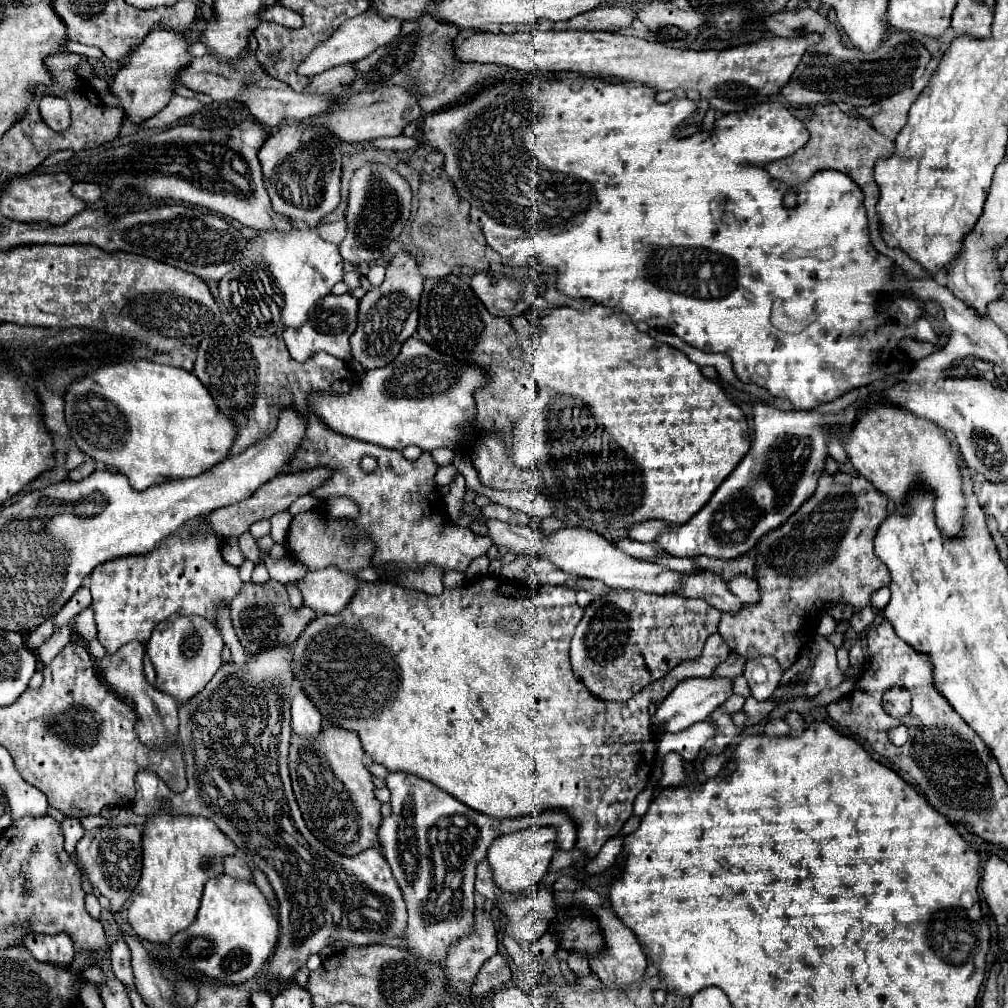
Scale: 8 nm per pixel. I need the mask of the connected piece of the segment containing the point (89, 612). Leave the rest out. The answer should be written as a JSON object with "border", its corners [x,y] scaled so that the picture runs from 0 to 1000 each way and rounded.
{"border":[[[84,604],[84,608],[78,608],[74,612],[74,626],[84,634],[90,636],[94,632],[94,620],[92,620],[92,604]]]}

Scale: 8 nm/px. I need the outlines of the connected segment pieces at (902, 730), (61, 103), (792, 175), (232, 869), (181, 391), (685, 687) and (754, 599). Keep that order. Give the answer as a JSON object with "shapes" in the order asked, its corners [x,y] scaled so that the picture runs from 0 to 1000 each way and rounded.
{"shapes":[[[[892,719],[892,721],[886,721],[886,723],[882,723],[882,733],[884,733],[884,737],[886,739],[896,739],[898,735],[900,735],[900,731],[902,731],[902,723],[898,721],[898,719]]],[[[45,94],[39,102],[39,110],[43,120],[53,128],[53,130],[64,130],[68,126],[68,102],[61,96],[55,94]]],[[[822,102],[822,104],[809,104],[809,106],[805,106],[805,110],[807,110],[807,116],[803,116],[799,120],[801,130],[805,132],[805,138],[801,140],[799,146],[795,146],[791,152],[778,157],[777,160],[767,160],[767,162],[759,164],[759,168],[763,168],[763,174],[773,178],[775,182],[779,182],[783,186],[787,186],[787,184],[791,184],[795,180],[801,180],[803,176],[807,176],[807,172],[811,172],[814,168],[830,168],[830,170],[842,174],[856,188],[866,245],[872,251],[884,255],[896,267],[896,271],[902,277],[916,277],[916,275],[920,275],[922,271],[912,261],[902,257],[902,253],[898,253],[898,249],[880,245],[876,235],[874,235],[874,219],[872,219],[872,213],[868,209],[868,203],[870,203],[870,182],[866,178],[866,166],[868,166],[870,158],[882,156],[888,150],[886,138],[876,136],[872,130],[868,130],[866,124],[860,118],[856,118],[852,114],[836,112],[832,108],[832,104],[826,104],[826,102]]],[[[233,848],[223,850],[223,854],[221,854],[221,862],[223,862],[225,868],[229,868],[229,870],[233,870],[233,872],[251,874],[251,870],[249,870],[249,860],[247,860],[241,852],[237,852],[237,850],[233,850]]],[[[152,358],[108,362],[108,366],[100,366],[86,372],[82,378],[72,380],[64,392],[64,416],[76,443],[90,455],[116,463],[136,487],[207,467],[227,451],[227,445],[235,436],[235,424],[217,408],[209,390],[191,370]]],[[[703,672],[703,674],[682,674],[676,676],[668,688],[652,701],[650,707],[650,721],[648,725],[652,725],[652,721],[656,721],[662,727],[674,727],[682,721],[686,721],[688,717],[699,715],[711,701],[715,701],[723,691],[727,689],[727,674],[719,674],[719,672]]],[[[733,570],[727,576],[721,578],[725,588],[731,590],[739,600],[747,600],[753,598],[753,580],[749,574],[741,572],[741,570]]]]}

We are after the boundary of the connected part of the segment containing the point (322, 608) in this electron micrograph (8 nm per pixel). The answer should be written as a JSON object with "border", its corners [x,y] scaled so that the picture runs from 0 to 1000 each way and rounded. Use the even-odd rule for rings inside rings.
{"border":[[[336,564],[307,566],[299,576],[295,576],[295,582],[301,588],[301,598],[318,610],[336,608],[356,580],[358,576],[352,570],[338,568]]]}

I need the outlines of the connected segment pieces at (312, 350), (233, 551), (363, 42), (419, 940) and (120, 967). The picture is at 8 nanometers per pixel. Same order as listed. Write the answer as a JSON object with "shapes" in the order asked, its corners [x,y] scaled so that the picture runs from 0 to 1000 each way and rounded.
{"shapes":[[[[326,291],[326,295],[320,295],[318,301],[307,309],[307,314],[299,324],[281,326],[281,330],[279,330],[291,356],[305,358],[309,352],[322,348],[330,354],[346,358],[348,356],[346,334],[350,332],[350,328],[354,324],[354,307],[356,307],[356,297],[352,297],[348,291],[340,291],[340,293]]],[[[225,535],[223,537],[223,543],[221,543],[221,553],[223,553],[223,557],[225,559],[229,559],[229,561],[233,561],[233,563],[237,563],[241,557],[243,557],[243,553],[241,553],[241,549],[237,547],[237,541],[235,541],[235,535]]],[[[364,9],[362,13],[338,23],[336,29],[330,31],[324,41],[316,43],[314,49],[311,49],[307,53],[307,57],[303,57],[303,61],[299,61],[299,64],[295,66],[295,72],[301,74],[301,76],[311,76],[311,74],[316,74],[318,70],[324,70],[324,68],[330,68],[330,66],[336,66],[336,64],[342,64],[342,63],[352,63],[356,59],[362,59],[372,49],[376,49],[376,47],[384,45],[386,41],[390,41],[390,37],[394,37],[396,31],[398,31],[398,21],[378,19],[370,9]]],[[[384,767],[382,779],[388,785],[388,809],[378,814],[376,818],[376,838],[384,858],[388,860],[390,872],[394,874],[402,898],[404,898],[404,922],[402,922],[402,941],[410,947],[424,951],[426,955],[439,955],[445,947],[445,939],[467,928],[471,924],[471,896],[469,896],[469,874],[471,874],[471,858],[481,852],[485,838],[501,828],[511,824],[525,824],[533,820],[549,820],[553,824],[551,838],[559,844],[566,844],[570,840],[572,820],[561,807],[543,805],[535,811],[517,811],[517,813],[491,813],[479,807],[465,803],[463,799],[455,797],[445,787],[438,785],[434,779],[406,767]]],[[[118,932],[116,936],[110,938],[110,959],[122,977],[132,979],[132,963],[130,963],[130,955],[128,955],[128,941],[124,939],[122,932]]]]}

